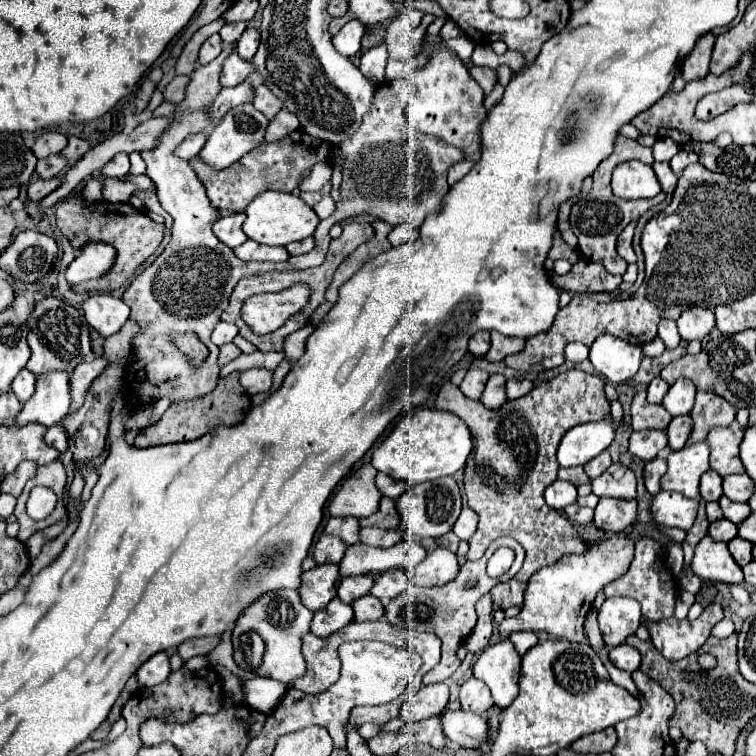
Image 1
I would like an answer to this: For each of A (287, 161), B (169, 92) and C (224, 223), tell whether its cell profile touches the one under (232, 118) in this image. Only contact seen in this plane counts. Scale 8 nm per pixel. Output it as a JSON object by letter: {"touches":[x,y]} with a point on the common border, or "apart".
{"A":{"touches":[229,164]},"B":"apart","C":"apart"}

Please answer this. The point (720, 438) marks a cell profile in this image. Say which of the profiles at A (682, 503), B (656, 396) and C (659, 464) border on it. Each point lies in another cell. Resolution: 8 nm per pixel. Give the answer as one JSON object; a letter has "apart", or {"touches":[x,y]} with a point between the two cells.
{"A":"apart","B":"apart","C":"apart"}

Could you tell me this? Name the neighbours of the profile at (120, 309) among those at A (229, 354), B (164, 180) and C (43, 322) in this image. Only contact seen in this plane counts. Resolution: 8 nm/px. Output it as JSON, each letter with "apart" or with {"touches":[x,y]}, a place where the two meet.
{"A":"apart","B":{"touches":[127,305]},"C":{"touches":[86,320]}}

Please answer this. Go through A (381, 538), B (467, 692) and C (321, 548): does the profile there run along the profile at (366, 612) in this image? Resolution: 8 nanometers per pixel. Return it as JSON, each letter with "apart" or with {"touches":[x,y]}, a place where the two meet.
{"A":"apart","B":"apart","C":"apart"}

